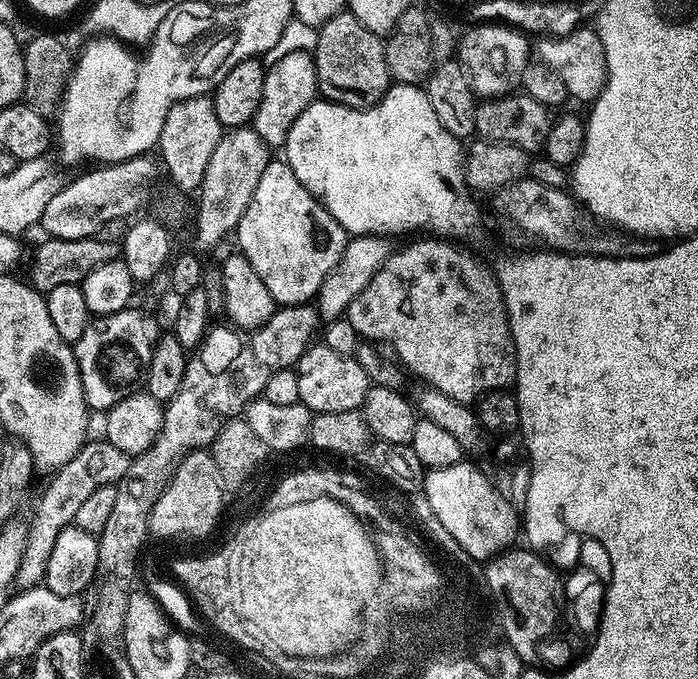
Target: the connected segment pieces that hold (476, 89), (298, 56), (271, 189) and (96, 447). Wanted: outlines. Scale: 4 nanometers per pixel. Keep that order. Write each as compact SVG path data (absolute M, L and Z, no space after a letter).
M484 22L472 26L463 33L463 39L458 47L462 67L470 81L470 87L477 97L495 98L507 96L512 88L521 83L525 68L530 63L528 57L529 37L523 31L514 27L501 26L496 22Z
M311 51L288 53L267 65L258 110L252 115L251 127L268 143L269 149L280 150L288 136L288 128L317 99L316 61Z
M280 158L269 159L266 170L262 170L258 190L254 190L254 198L250 198L250 206L246 206L246 214L242 214L234 233L234 240L240 243L239 251L248 259L250 266L258 270L258 278L266 282L266 290L270 290L280 306L309 303L317 295L326 276L335 270L349 239L345 228L310 194L306 186L302 186L302 182L298 182L294 170L290 170L287 162Z
M92 438L76 451L70 462L55 469L53 476L56 477L45 486L44 493L36 504L36 513L33 514L32 521L26 524L28 537L14 583L17 589L37 587L45 579L50 552L58 539L59 532L75 521L78 510L82 507L82 501L90 494L94 494L98 486L115 484L117 480L121 480L126 474L129 463L130 457L122 450L118 450L118 446L103 438L97 440Z

